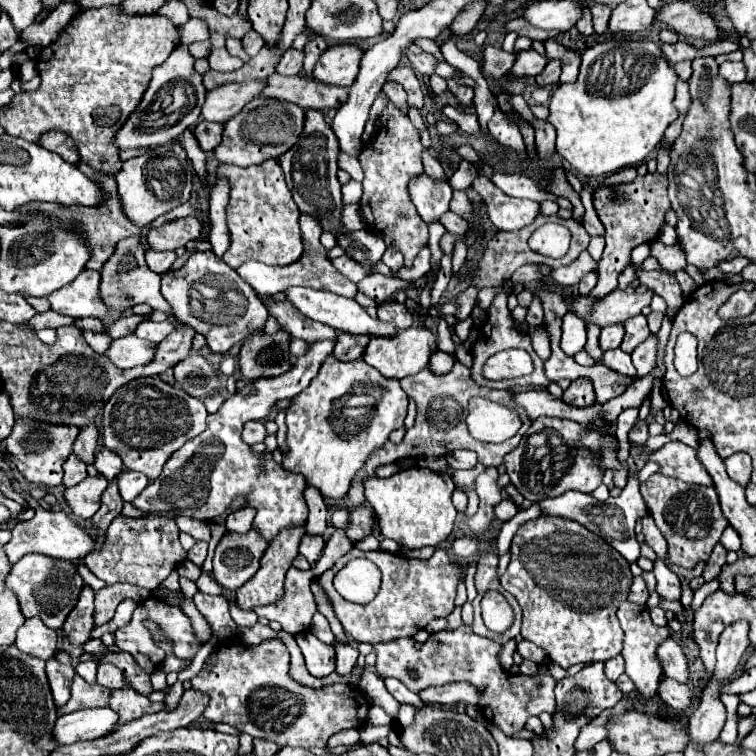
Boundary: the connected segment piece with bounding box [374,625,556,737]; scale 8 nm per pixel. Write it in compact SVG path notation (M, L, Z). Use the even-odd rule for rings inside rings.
M460 625L456 631L440 631L428 637L428 641L416 649L414 639L396 639L390 643L376 643L376 671L380 677L396 677L406 687L432 687L432 685L444 685L452 681L470 679L472 685L480 687L484 695L480 697L480 711L486 713L488 721L494 721L496 727L500 727L506 735L512 737L512 733L520 731L528 717L556 711L554 701L554 685L556 681L548 675L548 671L538 671L534 677L526 675L512 675L506 673L500 667L498 653L500 643L490 641L486 637L478 637L472 627ZM408 669L418 673L418 679L412 679L408 675Z

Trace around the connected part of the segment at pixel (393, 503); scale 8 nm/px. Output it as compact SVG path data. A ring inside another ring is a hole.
M410 467L388 479L368 477L362 481L366 501L378 515L378 525L384 537L396 541L408 549L438 547L448 539L456 519L456 507L452 505L454 481L446 473L434 473L424 467Z

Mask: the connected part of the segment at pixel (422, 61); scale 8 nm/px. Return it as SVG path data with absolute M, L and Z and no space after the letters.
M406 53L408 55L408 59L410 59L410 65L414 67L414 71L416 73L420 73L420 75L432 75L434 73L434 65L438 63L430 53L420 53L420 55L414 55L414 53Z

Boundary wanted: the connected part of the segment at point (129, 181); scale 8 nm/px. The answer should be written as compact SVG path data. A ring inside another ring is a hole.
M180 143L162 145L140 157L132 157L124 163L122 171L114 175L118 181L118 195L126 217L136 227L146 227L162 213L186 203L192 191L192 163ZM188 175L188 179L184 179Z

